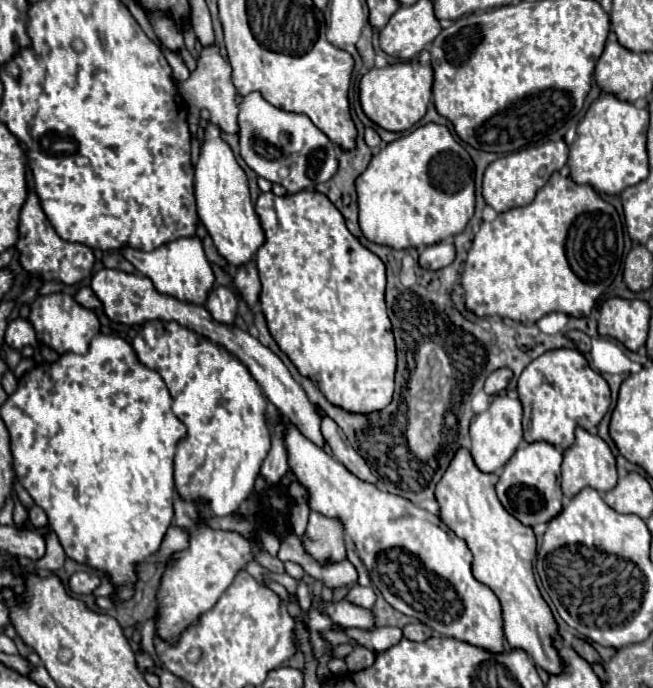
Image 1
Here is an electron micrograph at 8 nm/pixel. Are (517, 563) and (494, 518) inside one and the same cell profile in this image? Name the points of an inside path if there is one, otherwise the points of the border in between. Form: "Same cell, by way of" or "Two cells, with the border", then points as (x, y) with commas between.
Same cell, by way of (509, 556), (501, 537)

